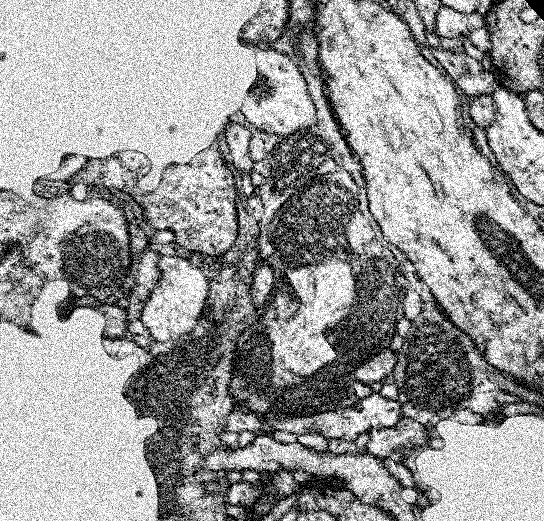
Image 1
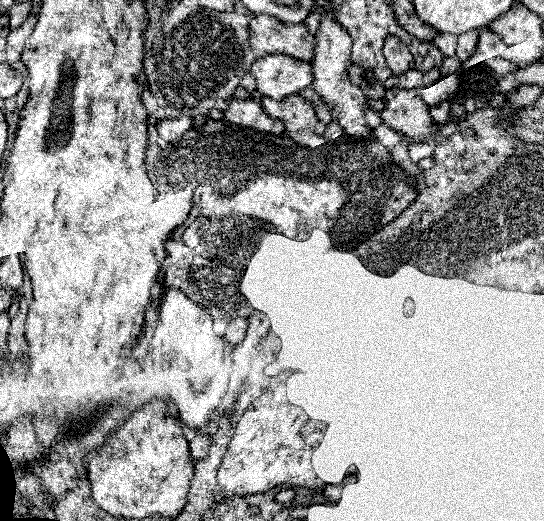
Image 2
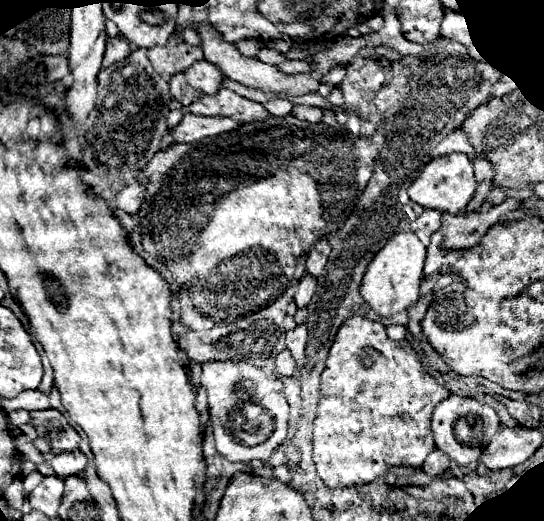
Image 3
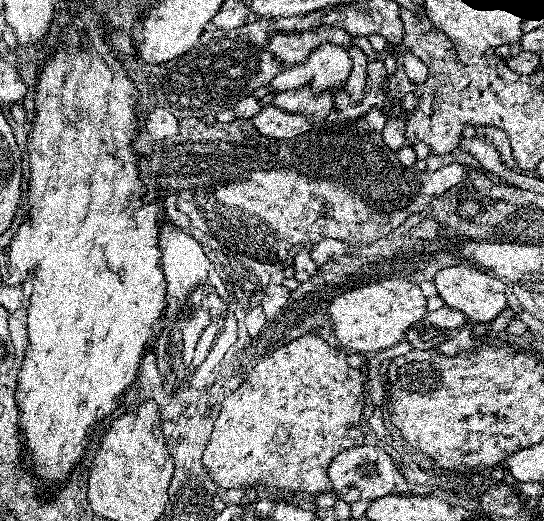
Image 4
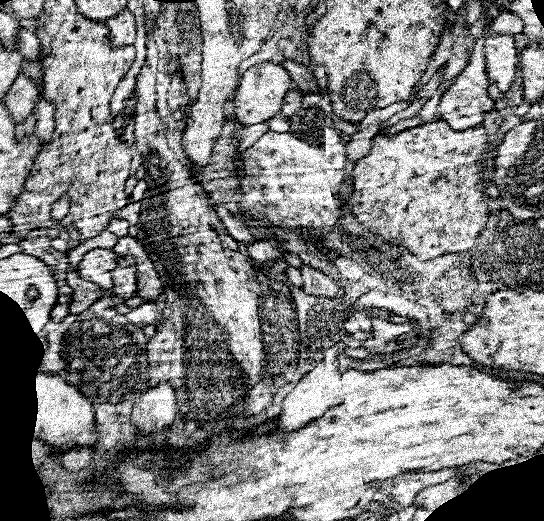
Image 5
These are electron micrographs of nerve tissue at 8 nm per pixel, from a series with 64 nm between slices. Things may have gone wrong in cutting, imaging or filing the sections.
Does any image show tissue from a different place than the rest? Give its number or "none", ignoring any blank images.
none

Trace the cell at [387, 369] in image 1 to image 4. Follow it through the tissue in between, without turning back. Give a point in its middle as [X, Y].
[271, 121]

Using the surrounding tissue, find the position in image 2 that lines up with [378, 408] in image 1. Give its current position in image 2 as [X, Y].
[275, 76]

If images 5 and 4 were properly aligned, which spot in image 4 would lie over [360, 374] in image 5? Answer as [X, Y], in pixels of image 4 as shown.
[160, 291]

